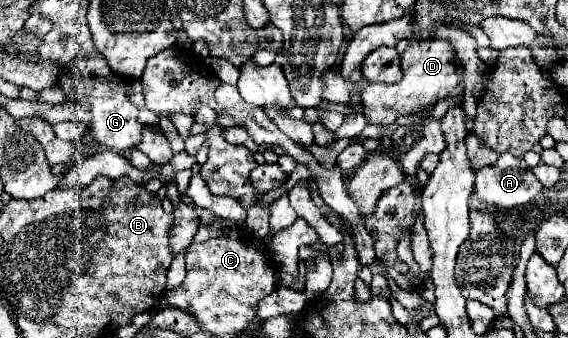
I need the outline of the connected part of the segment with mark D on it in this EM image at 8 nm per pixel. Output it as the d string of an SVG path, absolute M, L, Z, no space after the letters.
M429 40L427 44L411 44L401 56L401 70L403 70L401 82L391 84L391 86L369 84L361 92L363 114L367 118L367 124L391 126L401 116L415 114L415 112L427 112L435 102L445 100L449 92L455 90L459 84L455 76L453 60L455 60L455 50L449 42Z

